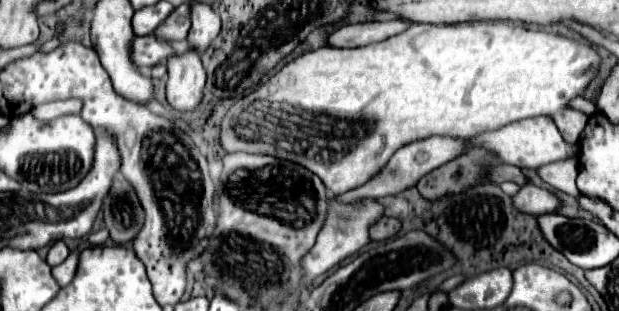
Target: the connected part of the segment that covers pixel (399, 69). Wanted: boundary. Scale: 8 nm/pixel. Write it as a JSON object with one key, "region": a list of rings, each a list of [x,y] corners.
{"region":[[[480,20],[480,22],[462,22],[462,24],[446,24],[446,26],[436,26],[436,24],[412,24],[406,32],[392,36],[384,42],[376,42],[370,46],[362,48],[352,48],[352,50],[342,50],[342,48],[320,48],[310,54],[304,54],[284,66],[280,72],[276,72],[268,82],[260,84],[254,92],[238,100],[226,114],[222,122],[222,144],[228,152],[254,152],[254,154],[270,154],[282,160],[290,160],[302,166],[308,166],[314,174],[318,174],[324,182],[324,186],[334,192],[334,194],[344,194],[352,188],[358,188],[370,180],[374,170],[382,168],[390,156],[404,144],[410,144],[414,140],[428,138],[432,134],[440,136],[456,136],[456,138],[468,138],[474,136],[474,132],[484,132],[484,130],[494,130],[504,124],[524,120],[530,116],[560,116],[566,110],[574,110],[568,106],[568,102],[576,96],[582,96],[584,90],[592,84],[592,80],[598,74],[598,68],[602,64],[602,58],[596,50],[594,44],[582,42],[580,38],[572,36],[562,36],[554,32],[544,32],[544,30],[532,30],[524,24],[516,24],[512,20]]]}

